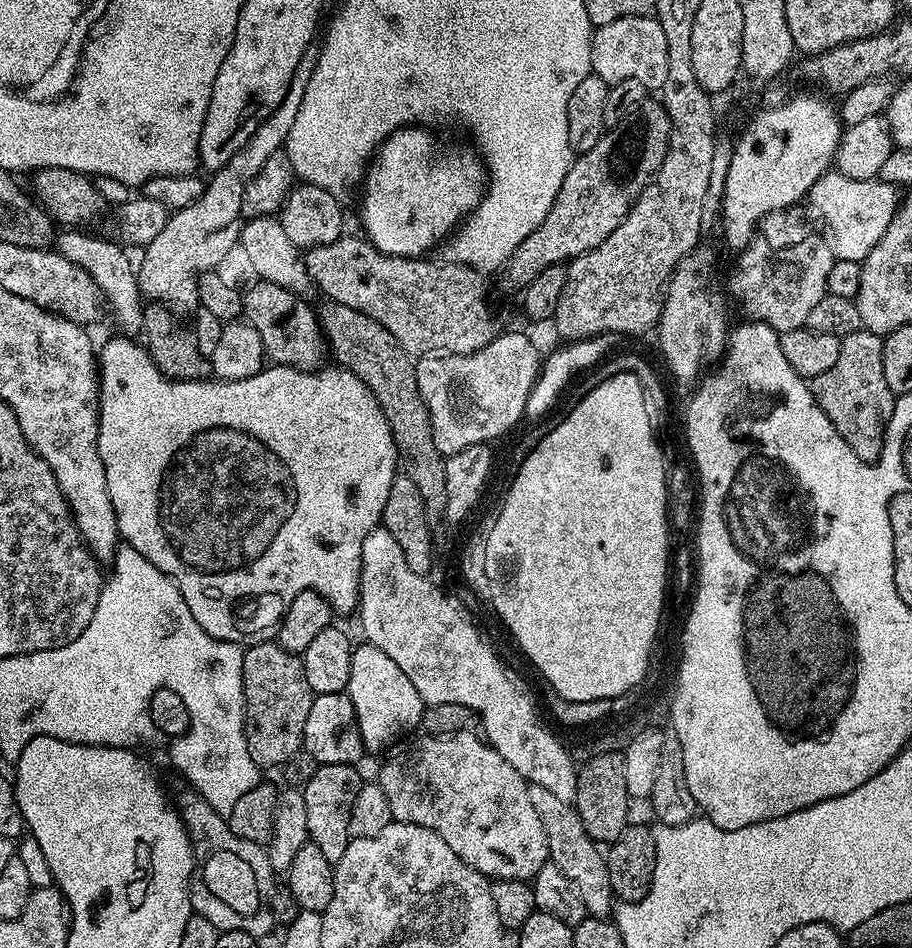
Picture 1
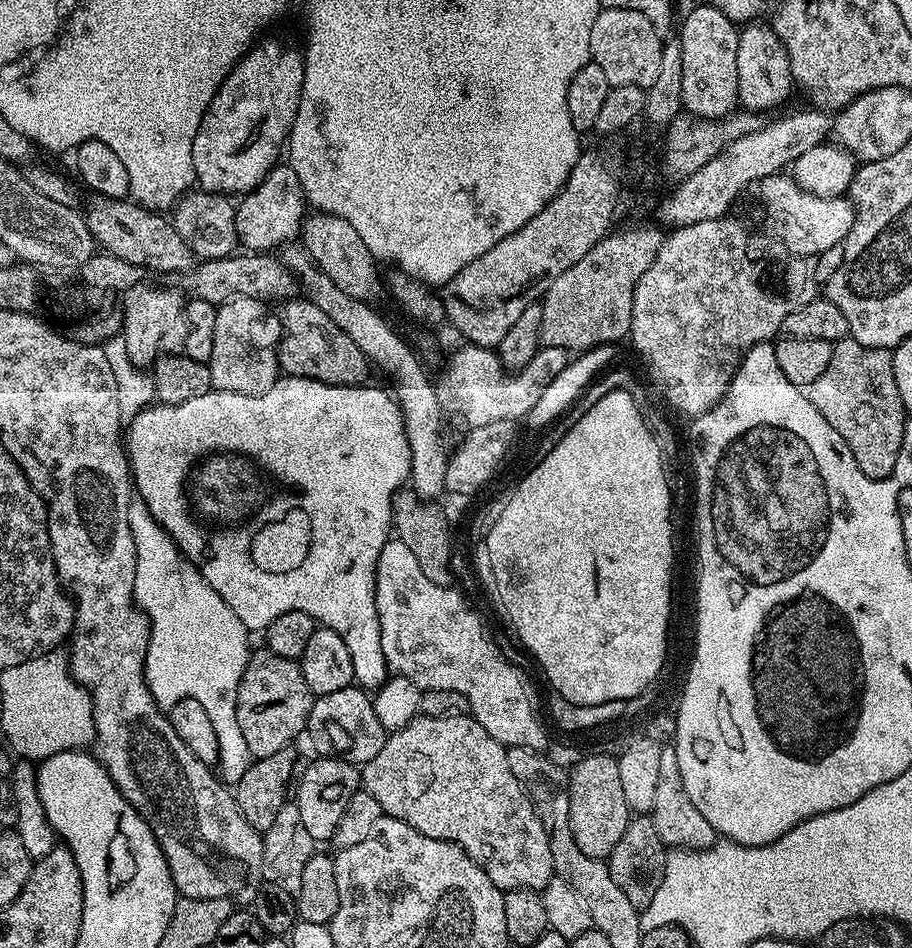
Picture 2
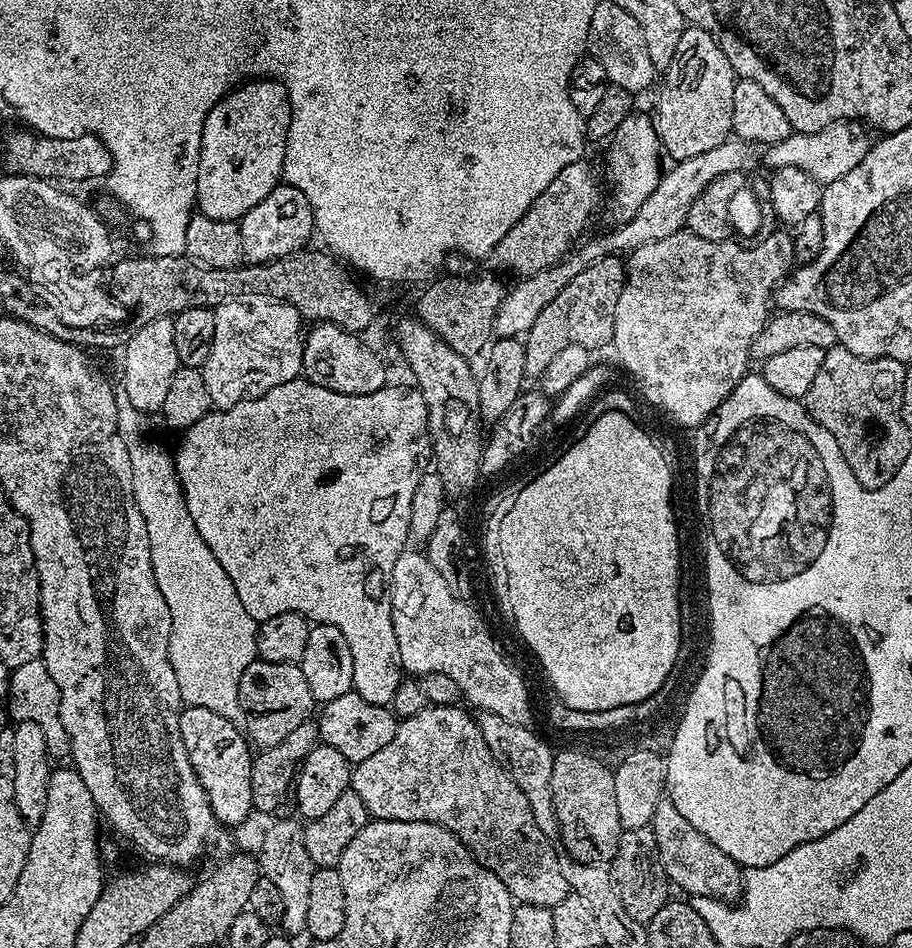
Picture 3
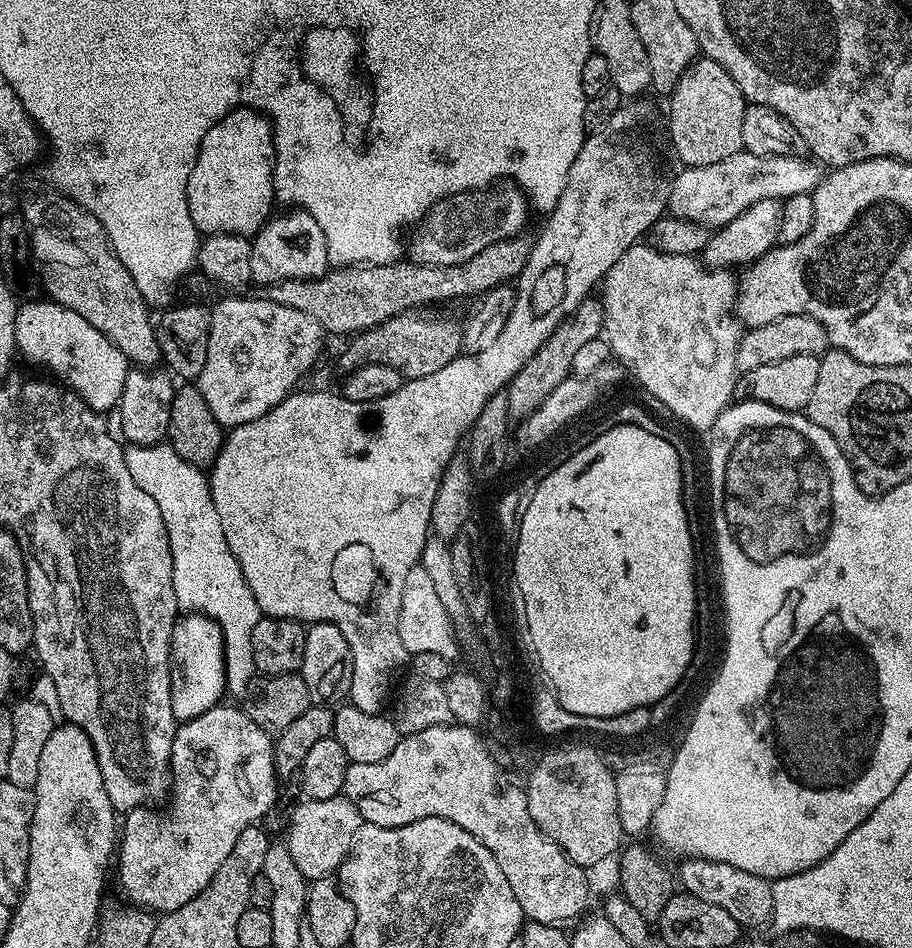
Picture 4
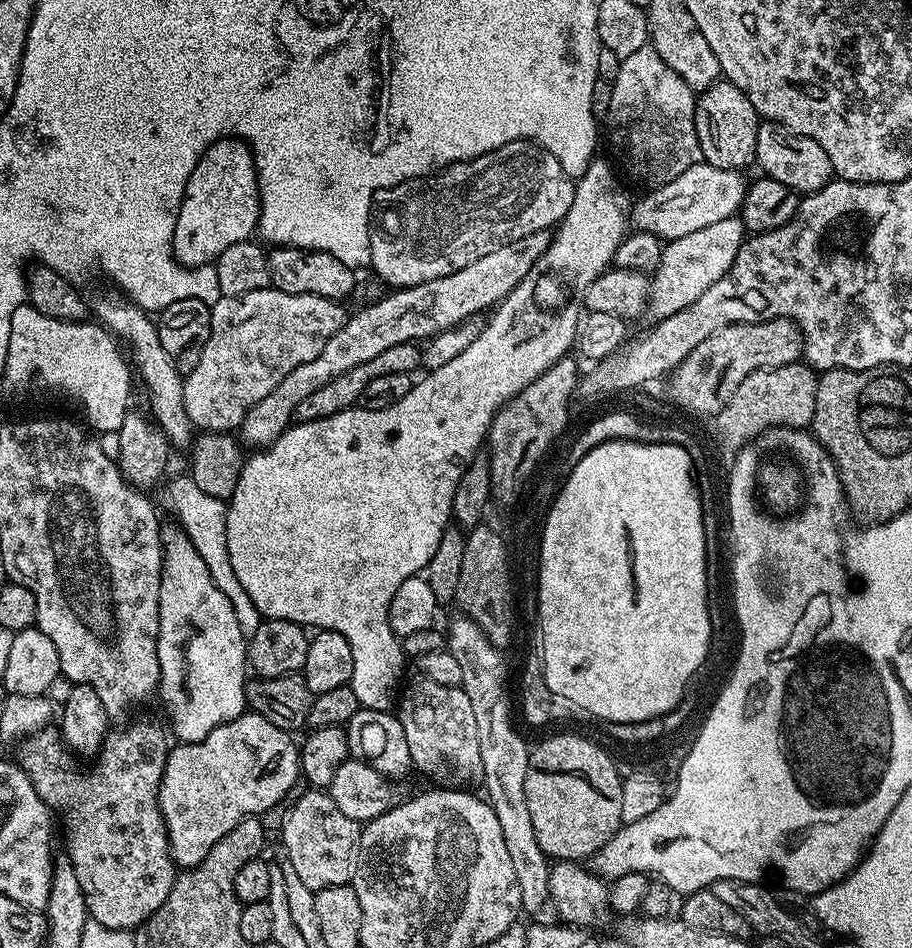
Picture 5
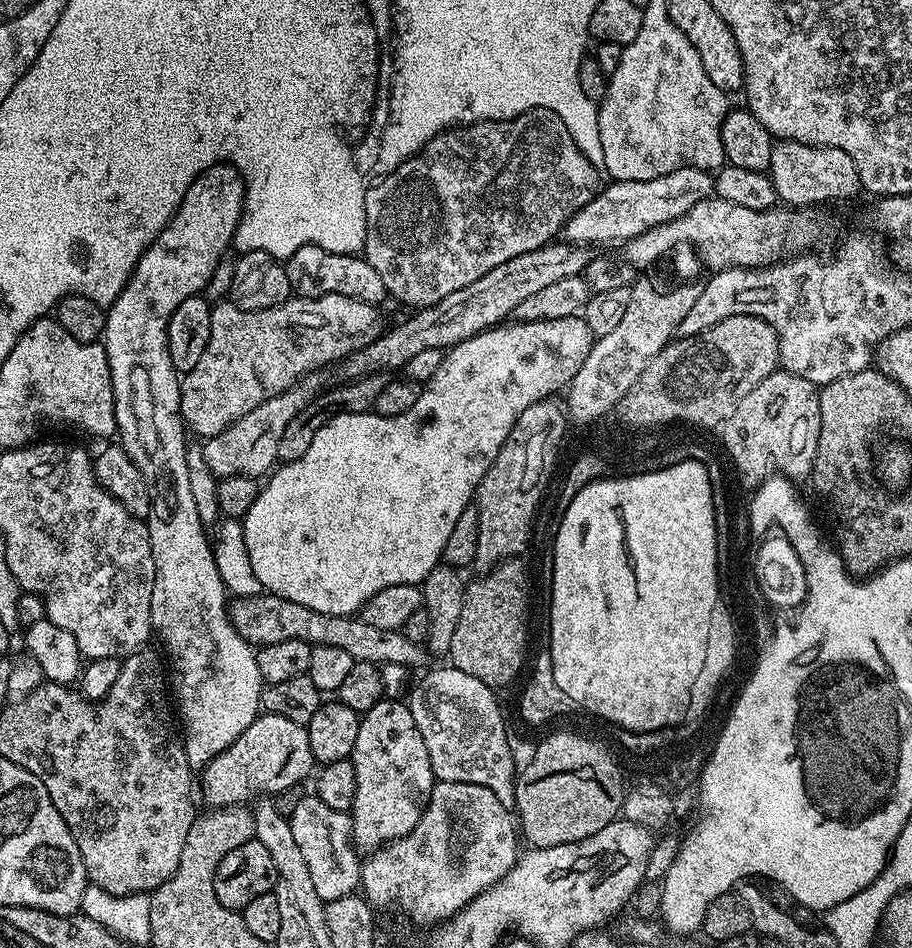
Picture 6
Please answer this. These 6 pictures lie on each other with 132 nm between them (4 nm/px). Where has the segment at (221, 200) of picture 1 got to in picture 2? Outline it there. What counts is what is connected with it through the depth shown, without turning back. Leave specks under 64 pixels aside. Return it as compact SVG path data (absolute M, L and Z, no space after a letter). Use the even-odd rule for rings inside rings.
M141 282L129 288L123 293L122 304L124 300L124 332L122 339L126 342L126 350L130 358L139 368L147 369L155 365L162 354L180 354L183 353L184 343L186 342L186 330L188 323L184 317L185 297L179 291L171 292L168 288L155 288L152 284Z

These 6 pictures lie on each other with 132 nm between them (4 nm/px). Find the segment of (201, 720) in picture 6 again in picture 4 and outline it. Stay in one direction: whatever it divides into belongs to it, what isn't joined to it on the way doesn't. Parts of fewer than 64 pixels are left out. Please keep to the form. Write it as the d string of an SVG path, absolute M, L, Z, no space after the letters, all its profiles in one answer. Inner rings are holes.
M241 106L227 112L217 124L210 126L210 130L206 130L206 138L202 138L198 158L194 162L194 170L190 170L186 186L186 202L196 231L209 236L216 236L219 232L249 238L255 236L274 212L272 204L276 200L276 191L272 185L272 175L275 165L276 147L272 122L265 113ZM184 614L177 619L172 631L172 681L170 702L177 721L198 718L225 699L226 662L224 635L215 620L203 614Z

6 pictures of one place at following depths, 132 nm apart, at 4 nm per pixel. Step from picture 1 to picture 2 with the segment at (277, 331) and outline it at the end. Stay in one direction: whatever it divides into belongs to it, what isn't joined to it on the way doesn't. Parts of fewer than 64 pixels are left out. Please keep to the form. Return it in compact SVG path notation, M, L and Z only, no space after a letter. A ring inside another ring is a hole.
M301 298L301 300L296 299L285 299L281 303L284 305L281 306L280 312L278 311L278 323L282 329L282 335L278 345L281 369L287 375L310 378L323 384L346 386L347 388L355 388L363 385L367 381L364 379L368 376L368 368L370 369L368 357L364 356L362 350L358 350L357 344L334 323L334 318L327 316L323 310L318 310L318 306L314 301L307 298Z

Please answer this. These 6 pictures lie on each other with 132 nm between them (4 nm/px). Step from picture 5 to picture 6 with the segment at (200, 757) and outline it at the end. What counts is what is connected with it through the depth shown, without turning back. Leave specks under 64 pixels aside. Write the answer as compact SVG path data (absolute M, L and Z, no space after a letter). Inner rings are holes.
M264 712L257 716L254 723L246 726L246 730L242 730L242 734L238 734L238 738L229 748L222 750L222 754L218 754L209 764L204 765L198 776L198 792L199 795L200 792L204 795L209 809L228 808L232 804L244 806L249 803L248 799L255 792L262 792L258 794L284 792L287 788L302 783L311 768L314 768L314 761L307 727L298 722L290 722L290 718L282 718L273 712Z

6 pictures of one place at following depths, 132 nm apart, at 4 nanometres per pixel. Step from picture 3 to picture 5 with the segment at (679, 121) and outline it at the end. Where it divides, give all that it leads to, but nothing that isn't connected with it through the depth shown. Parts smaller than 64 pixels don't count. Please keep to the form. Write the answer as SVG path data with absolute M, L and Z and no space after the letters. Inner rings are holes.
M719 79L696 97L694 126L704 155L703 163L722 170L745 170L756 164L758 126L762 118L754 110L750 98L726 79Z

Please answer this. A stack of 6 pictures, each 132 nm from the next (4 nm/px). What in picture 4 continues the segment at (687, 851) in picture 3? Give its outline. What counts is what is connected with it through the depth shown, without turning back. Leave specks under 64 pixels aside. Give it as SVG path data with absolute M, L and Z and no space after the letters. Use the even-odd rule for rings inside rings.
M684 858L679 864L678 884L683 891L694 898L702 898L702 902L722 906L722 910L727 910L745 929L769 923L772 914L772 884L769 881L758 874L750 874L750 870L738 870L738 866L730 866L726 862Z

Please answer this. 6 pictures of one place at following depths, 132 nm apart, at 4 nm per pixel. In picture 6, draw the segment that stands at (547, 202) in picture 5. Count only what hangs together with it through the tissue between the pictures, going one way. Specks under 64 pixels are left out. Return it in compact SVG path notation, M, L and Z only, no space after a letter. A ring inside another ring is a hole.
M532 108L528 112L513 115L511 120L482 120L464 126L468 128L462 127L441 130L421 152L404 160L395 170L375 181L366 194L366 242L362 255L370 262L370 266L374 266L374 270L378 270L378 274L382 274L388 296L401 300L404 304L413 304L411 307L416 310L429 308L446 298L446 294L454 294L454 290L462 290L470 286L470 282L478 282L482 274L490 274L490 270L510 262L510 258L518 258L518 254L538 250L542 245L553 241L563 233L568 219L585 208L600 193L602 187L601 169L586 159L568 133L568 127L556 117L555 112L549 112L546 108Z

